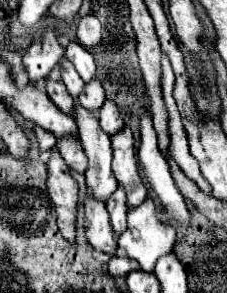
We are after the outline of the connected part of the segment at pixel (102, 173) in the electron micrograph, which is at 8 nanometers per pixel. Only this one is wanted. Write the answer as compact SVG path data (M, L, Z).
M74 106L74 120L78 126L80 142L86 150L86 156L90 160L90 166L86 170L86 186L88 194L106 200L110 194L118 188L118 182L112 174L110 162L112 162L112 146L108 134L100 128L98 116L82 106Z

